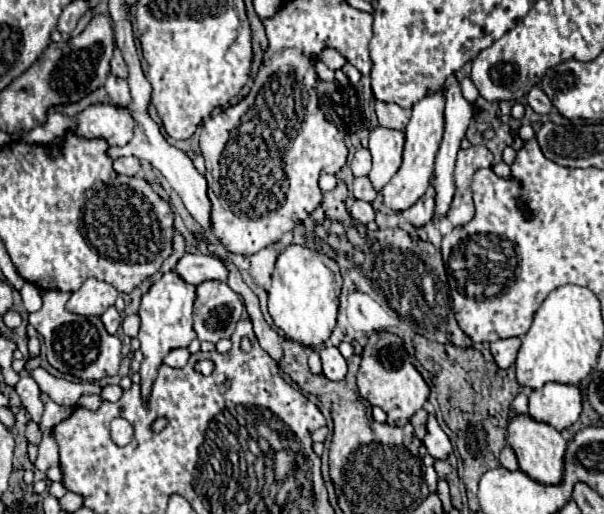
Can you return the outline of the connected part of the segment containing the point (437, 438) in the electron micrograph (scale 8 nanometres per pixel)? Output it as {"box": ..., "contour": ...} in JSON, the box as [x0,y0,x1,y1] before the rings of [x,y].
{"box":[422,413,452,459],"contour":[[[434,413],[428,415],[428,425],[426,425],[426,429],[428,429],[428,435],[424,437],[422,443],[426,445],[428,453],[430,453],[434,459],[444,459],[444,457],[452,451],[452,443],[450,443],[450,439],[448,439],[448,435],[442,431],[442,427],[438,425]]]}

